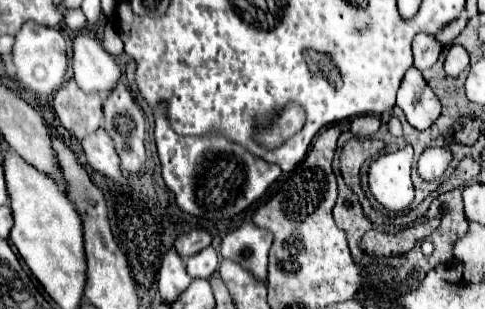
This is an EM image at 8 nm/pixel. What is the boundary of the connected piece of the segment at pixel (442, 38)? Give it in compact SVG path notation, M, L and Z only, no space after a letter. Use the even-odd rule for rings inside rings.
M459 17L457 20L451 22L451 24L445 26L445 28L442 28L436 35L436 38L443 46L446 46L460 35L465 26L463 18Z

